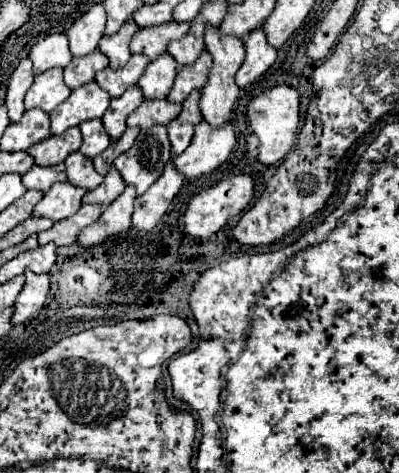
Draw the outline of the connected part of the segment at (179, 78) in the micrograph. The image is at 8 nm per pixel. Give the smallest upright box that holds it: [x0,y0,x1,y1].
[168,50,212,104]

